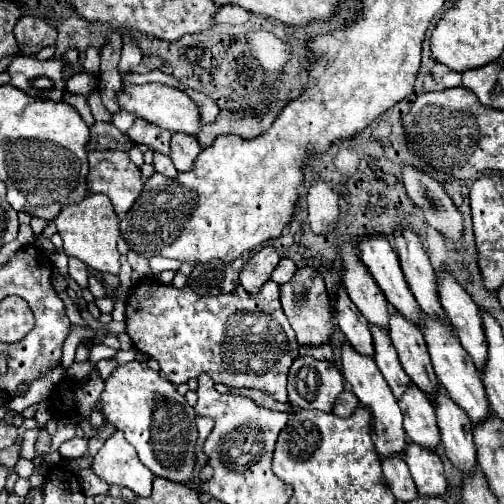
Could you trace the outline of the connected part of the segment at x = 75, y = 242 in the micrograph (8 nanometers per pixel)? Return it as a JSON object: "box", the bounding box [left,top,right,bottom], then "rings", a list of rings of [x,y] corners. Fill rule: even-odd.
{"box":[54,195,120,275],"rings":[[[88,195],[84,197],[84,201],[64,207],[60,215],[54,219],[54,223],[64,241],[64,253],[68,257],[76,257],[100,273],[118,275],[120,253],[116,249],[116,241],[120,237],[120,229],[118,217],[106,195]]]}

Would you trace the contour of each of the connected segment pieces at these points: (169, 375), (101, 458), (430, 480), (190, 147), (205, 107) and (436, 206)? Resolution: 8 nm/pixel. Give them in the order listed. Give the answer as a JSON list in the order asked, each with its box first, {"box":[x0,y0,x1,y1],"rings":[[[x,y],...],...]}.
[{"box":[126,277,300,403],"rings":[[[146,277],[140,283],[132,285],[128,291],[126,333],[132,339],[136,351],[156,359],[164,377],[174,385],[186,383],[188,379],[198,377],[200,373],[208,373],[214,379],[214,383],[224,383],[228,387],[258,389],[276,401],[288,403],[286,377],[294,361],[294,349],[296,357],[300,353],[294,329],[284,317],[278,297],[278,285],[274,281],[268,281],[256,295],[246,293],[242,287],[236,287],[232,293],[198,295],[188,285],[178,289],[174,287],[174,283],[164,285],[154,277]]]},{"box":[92,431,152,497],"rings":[[[116,431],[102,449],[94,455],[92,471],[108,485],[128,487],[140,497],[152,493],[152,471],[138,459],[136,449],[124,439],[122,431]]]},{"box":[404,443,448,497],"rings":[[[408,443],[408,449],[404,451],[404,461],[414,477],[418,495],[444,497],[448,481],[444,477],[442,461],[436,453],[424,451],[422,447],[416,447],[416,443]]]},{"box":[170,133,200,171],"rings":[[[174,133],[170,149],[172,149],[170,159],[174,161],[174,167],[178,171],[188,171],[196,159],[196,155],[200,153],[200,145],[198,145],[196,137],[188,137],[186,133]]]},{"box":[186,87,220,123],"rings":[[[186,87],[186,95],[198,105],[200,115],[202,115],[202,123],[212,123],[216,119],[216,115],[220,113],[220,107],[208,95],[204,95],[200,91],[194,91],[190,87]]]},{"box":[402,167,462,243],"rings":[[[404,167],[402,179],[404,179],[408,197],[416,203],[416,207],[422,209],[428,225],[438,229],[446,239],[460,243],[462,241],[462,215],[454,207],[452,199],[446,195],[444,187],[414,167]]]}]

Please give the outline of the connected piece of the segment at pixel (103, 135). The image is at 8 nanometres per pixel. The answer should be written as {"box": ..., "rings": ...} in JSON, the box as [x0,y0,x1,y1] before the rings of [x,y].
{"box":[86,123,134,151],"rings":[[[94,123],[90,127],[90,141],[86,145],[88,151],[104,151],[104,149],[118,149],[118,151],[126,151],[128,147],[134,147],[134,143],[120,133],[114,125],[110,123]]]}

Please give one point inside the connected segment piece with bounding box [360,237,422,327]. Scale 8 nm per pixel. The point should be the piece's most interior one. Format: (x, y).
(377, 255)

